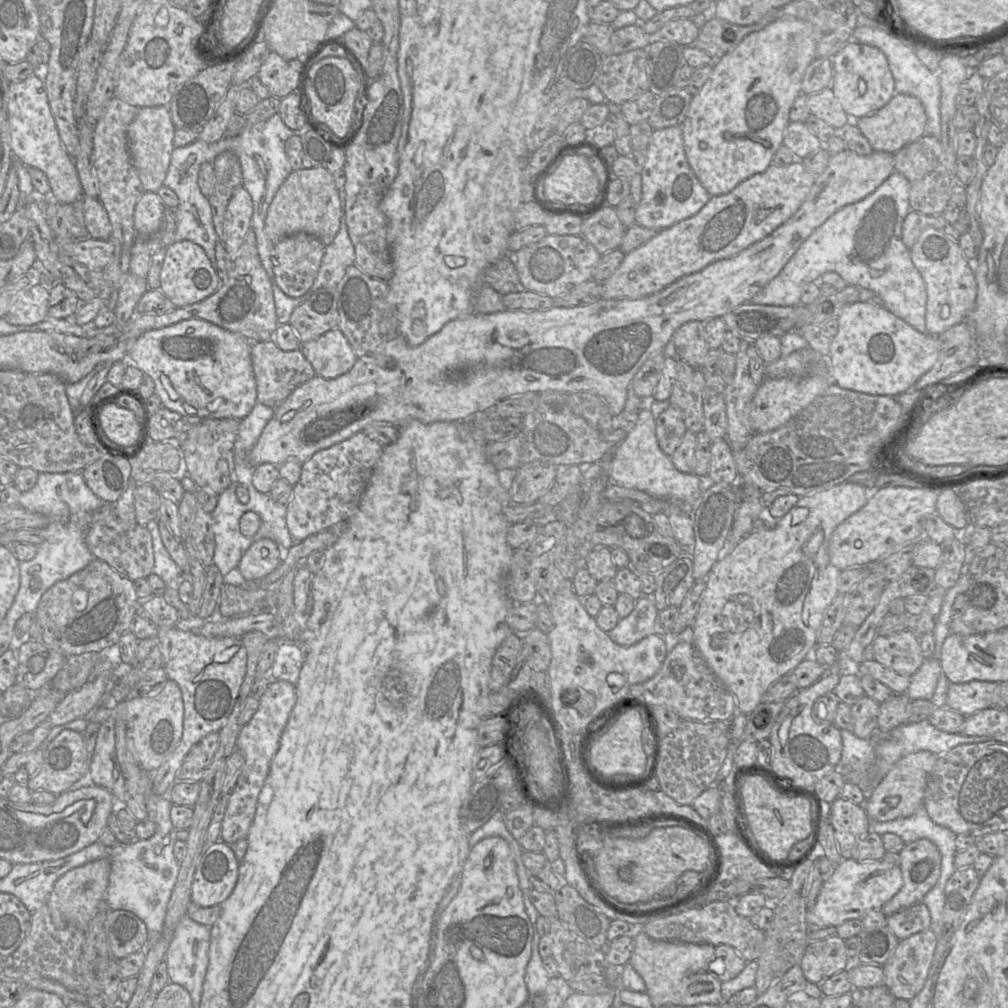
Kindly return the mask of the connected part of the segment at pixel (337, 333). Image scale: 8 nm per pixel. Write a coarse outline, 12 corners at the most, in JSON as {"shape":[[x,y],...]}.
{"shape":[[338,328],[303,343],[316,375],[347,373],[358,358]]}

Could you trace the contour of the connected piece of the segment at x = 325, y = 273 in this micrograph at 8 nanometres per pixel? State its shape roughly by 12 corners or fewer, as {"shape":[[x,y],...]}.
{"shape":[[339,189],[340,229],[326,246],[308,293],[336,287],[355,264],[345,217],[345,190]]}

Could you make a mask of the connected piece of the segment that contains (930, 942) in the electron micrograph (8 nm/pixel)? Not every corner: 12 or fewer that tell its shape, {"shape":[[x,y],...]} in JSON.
{"shape":[[931,931],[901,940],[882,966],[897,999],[924,987],[938,943]]}

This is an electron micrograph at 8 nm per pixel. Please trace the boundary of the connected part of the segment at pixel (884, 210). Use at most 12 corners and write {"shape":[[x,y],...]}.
{"shape":[[894,170],[800,245],[751,303],[797,306],[826,272],[927,333]]}

